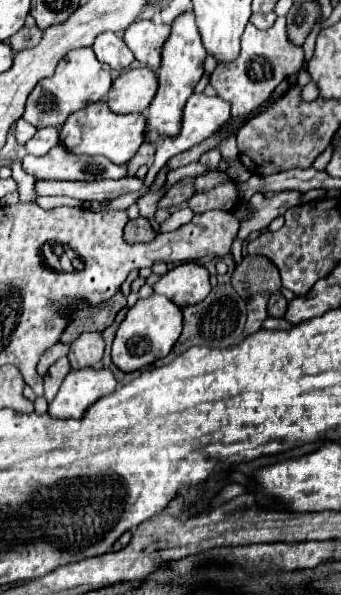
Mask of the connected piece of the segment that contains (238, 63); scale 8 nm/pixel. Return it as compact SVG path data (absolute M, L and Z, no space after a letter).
M278 17L276 23L266 31L260 31L252 23L248 23L240 45L242 45L240 57L230 65L218 65L210 77L210 85L216 89L218 97L232 105L232 117L246 115L258 105L262 105L274 93L274 89L284 79L298 73L304 63L302 47L290 45L288 41L284 17Z

